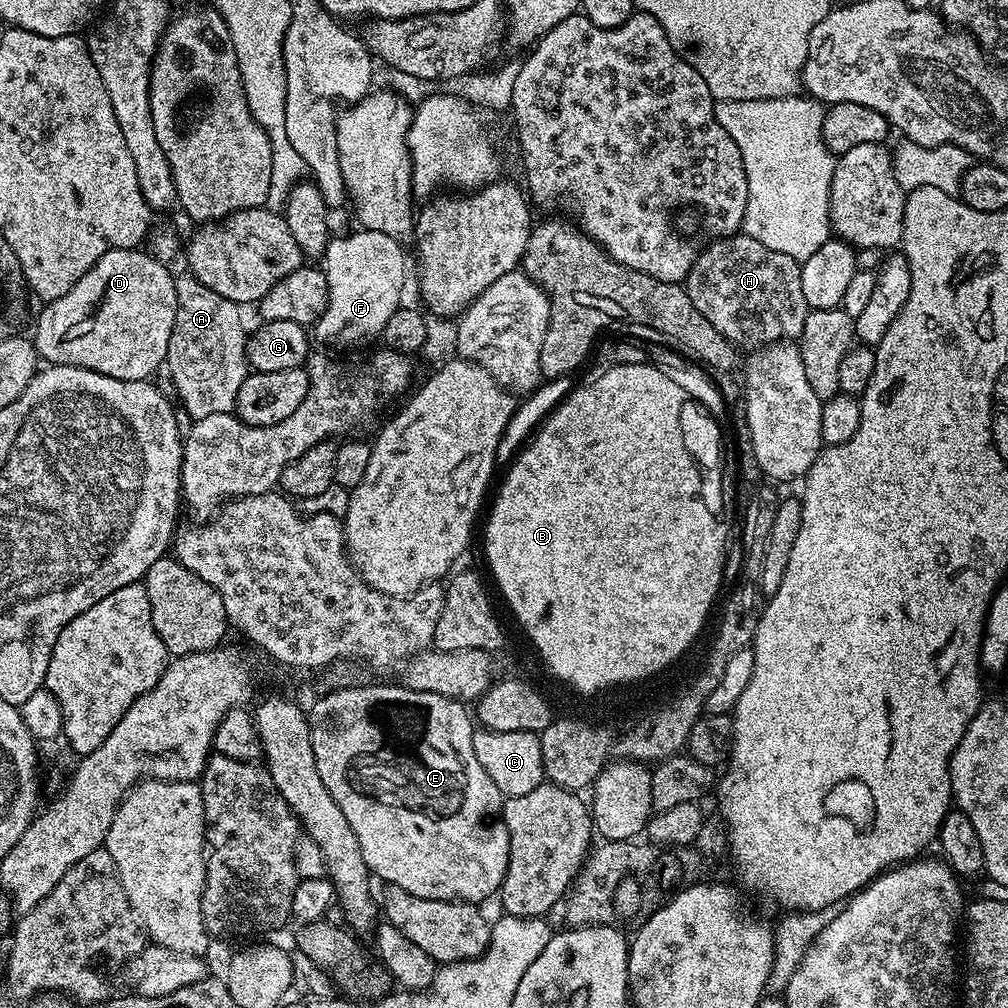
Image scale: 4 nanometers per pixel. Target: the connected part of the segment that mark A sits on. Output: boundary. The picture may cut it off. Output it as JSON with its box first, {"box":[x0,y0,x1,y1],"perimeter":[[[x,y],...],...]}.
{"box":[164,273,250,421],"perimeter":[[[191,273],[182,274],[177,275],[175,280],[175,326],[167,346],[167,358],[164,363],[166,370],[168,368],[172,384],[191,421],[208,418],[210,414],[233,413],[238,390],[250,374],[248,356],[245,354],[248,332],[246,328],[244,330],[241,314],[243,311],[238,304],[230,302],[228,298],[223,298],[204,283],[198,282]]]}

